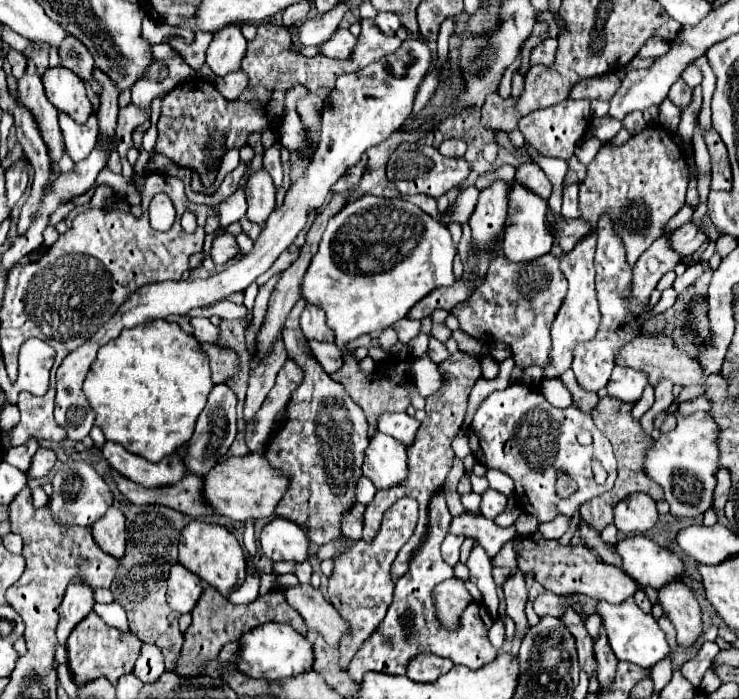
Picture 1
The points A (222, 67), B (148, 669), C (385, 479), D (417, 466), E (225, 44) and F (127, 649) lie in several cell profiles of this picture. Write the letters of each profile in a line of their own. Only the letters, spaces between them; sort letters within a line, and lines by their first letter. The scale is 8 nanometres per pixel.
A E
B
C
D
F

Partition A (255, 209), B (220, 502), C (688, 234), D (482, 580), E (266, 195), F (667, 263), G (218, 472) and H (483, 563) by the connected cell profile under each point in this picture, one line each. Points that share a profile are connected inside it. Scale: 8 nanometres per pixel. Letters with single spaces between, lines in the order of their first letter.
A E
B G
C
D H
F

